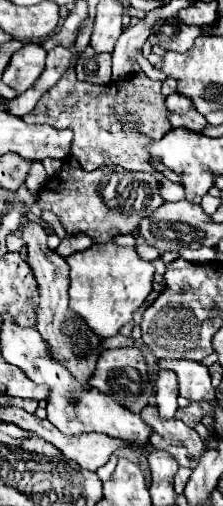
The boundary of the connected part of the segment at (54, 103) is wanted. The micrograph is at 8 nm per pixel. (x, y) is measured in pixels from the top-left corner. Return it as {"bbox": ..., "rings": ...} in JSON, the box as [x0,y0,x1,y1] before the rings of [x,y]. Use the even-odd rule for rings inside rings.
{"bbox":[21,68,171,172],"rings":[[[69,68],[59,78],[59,82],[39,98],[37,106],[21,119],[27,124],[49,124],[57,130],[73,130],[75,138],[71,156],[79,160],[83,170],[121,166],[127,170],[153,172],[153,168],[149,166],[147,144],[151,140],[163,138],[171,130],[167,114],[169,110],[165,106],[165,96],[161,94],[161,82],[149,80],[141,70],[131,74],[129,78],[97,86],[79,82],[75,78],[75,70]]]}

